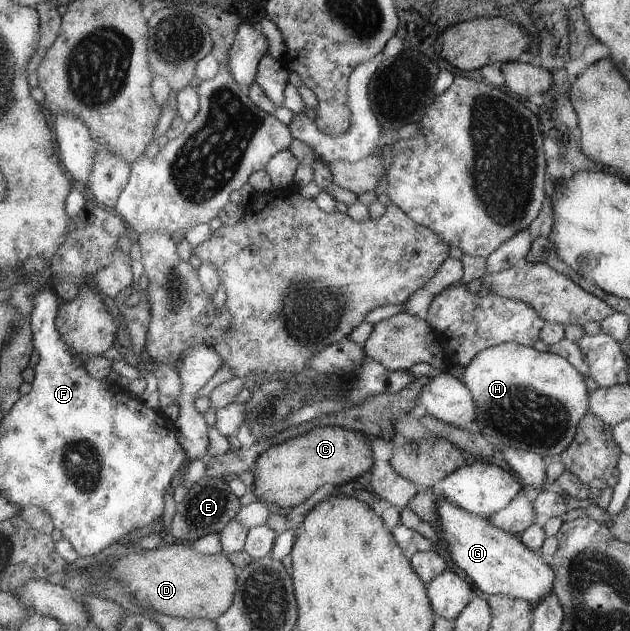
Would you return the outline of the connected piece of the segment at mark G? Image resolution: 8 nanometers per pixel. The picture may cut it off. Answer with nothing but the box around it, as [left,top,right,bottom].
[437,495,554,605]

